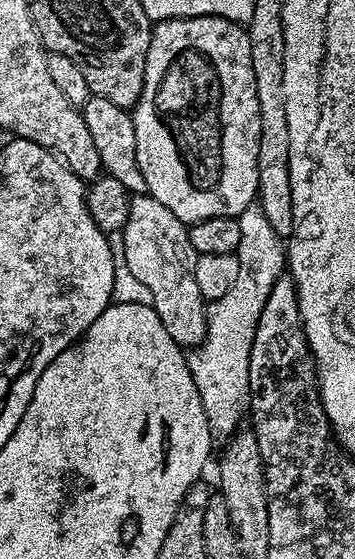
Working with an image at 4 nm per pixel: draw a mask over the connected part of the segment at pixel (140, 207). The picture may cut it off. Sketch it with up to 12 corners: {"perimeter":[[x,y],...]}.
{"perimeter":[[145,193],[122,234],[129,270],[184,348],[207,311],[187,226]]}

